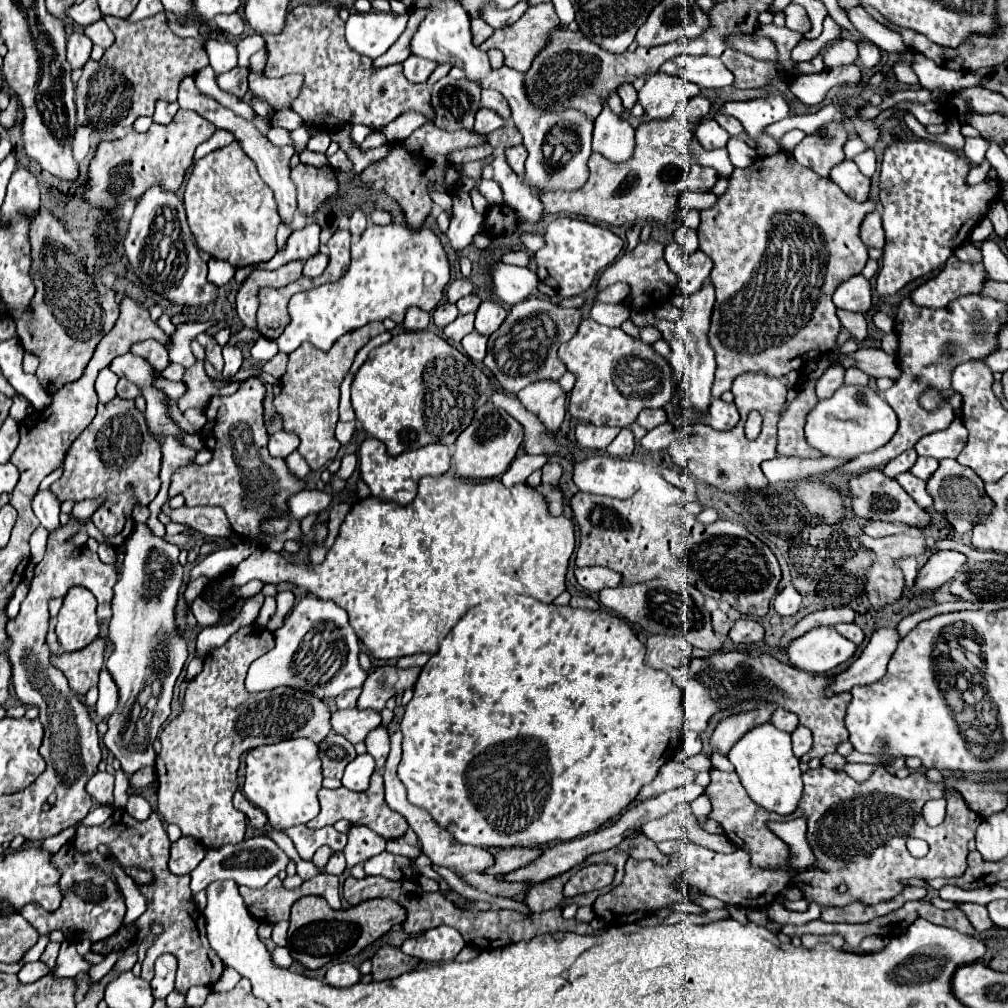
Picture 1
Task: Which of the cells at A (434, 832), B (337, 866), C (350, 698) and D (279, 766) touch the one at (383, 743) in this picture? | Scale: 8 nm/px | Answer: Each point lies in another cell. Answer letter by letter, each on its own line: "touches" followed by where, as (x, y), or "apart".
A: touches (388, 753)
B: apart
C: apart
D: apart

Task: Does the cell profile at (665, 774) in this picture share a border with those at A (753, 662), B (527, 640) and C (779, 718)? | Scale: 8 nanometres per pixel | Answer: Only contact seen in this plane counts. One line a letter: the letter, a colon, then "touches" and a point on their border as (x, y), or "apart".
A: apart
B: touches (649, 782)
C: apart

